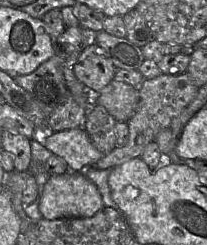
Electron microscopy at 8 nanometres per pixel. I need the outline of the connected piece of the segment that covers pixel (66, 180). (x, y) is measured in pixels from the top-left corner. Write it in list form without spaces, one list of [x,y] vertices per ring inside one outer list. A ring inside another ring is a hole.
[[[79,172],[51,175],[39,203],[46,220],[89,218],[103,207],[97,186]]]

